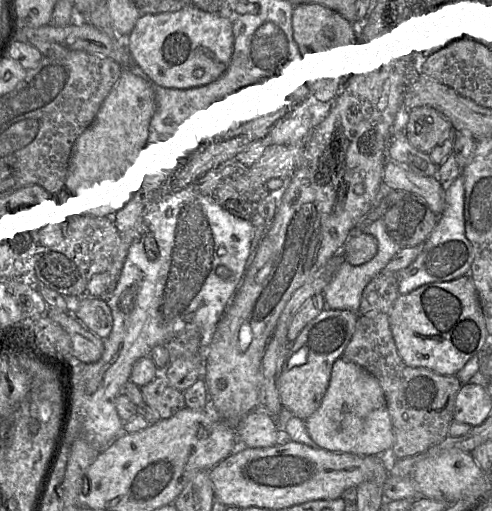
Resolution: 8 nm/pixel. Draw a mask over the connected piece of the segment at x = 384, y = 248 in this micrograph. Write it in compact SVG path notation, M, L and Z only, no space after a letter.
M379 218L371 223L361 224L355 230L368 233L377 240L377 253L368 262L361 265L351 265L345 260L342 262L336 273L334 274L330 283L323 290L323 297L325 306L334 310L349 310L354 313L359 312L360 301L362 293L367 284L376 277L388 264L388 262L395 256L397 252L402 249L387 233L383 218Z

